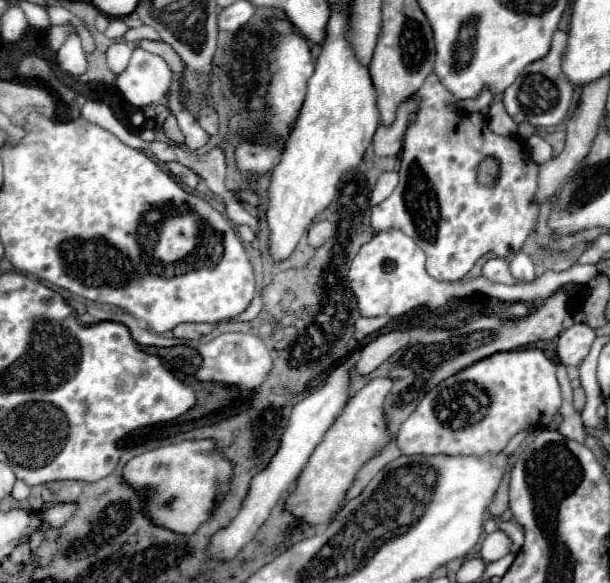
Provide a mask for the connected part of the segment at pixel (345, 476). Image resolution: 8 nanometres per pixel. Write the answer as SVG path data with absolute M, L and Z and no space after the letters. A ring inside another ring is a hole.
M379 377L371 379L361 391L355 393L353 399L349 399L343 413L325 433L325 439L317 445L317 449L309 457L309 463L301 471L297 489L287 503L291 513L303 517L303 521L313 525L329 523L333 519L335 511L343 501L345 491L351 487L351 481L355 479L357 469L389 441L389 433L383 421L383 401L389 391L391 379Z

